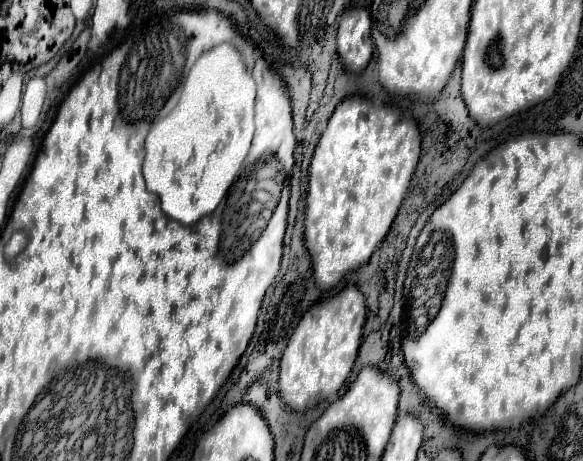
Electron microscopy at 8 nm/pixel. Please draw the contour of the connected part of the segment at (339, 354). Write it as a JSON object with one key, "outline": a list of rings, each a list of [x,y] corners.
{"outline":[[[348,286],[340,294],[314,304],[304,314],[300,326],[296,326],[292,338],[288,340],[280,362],[278,390],[288,408],[304,412],[336,394],[346,384],[362,342],[364,322],[364,294],[356,286]]]}

